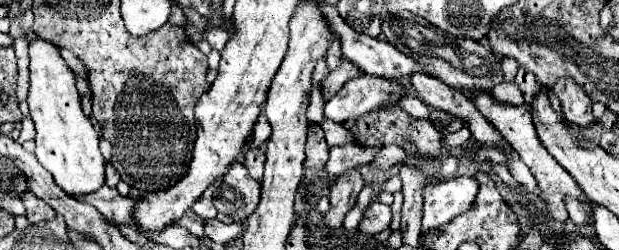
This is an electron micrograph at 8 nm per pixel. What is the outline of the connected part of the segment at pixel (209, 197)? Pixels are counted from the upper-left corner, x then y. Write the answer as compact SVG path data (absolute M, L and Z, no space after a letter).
M225 175L220 176L216 182L211 184L192 206L192 210L204 220L217 217L218 211L213 204L213 192L220 187Z

